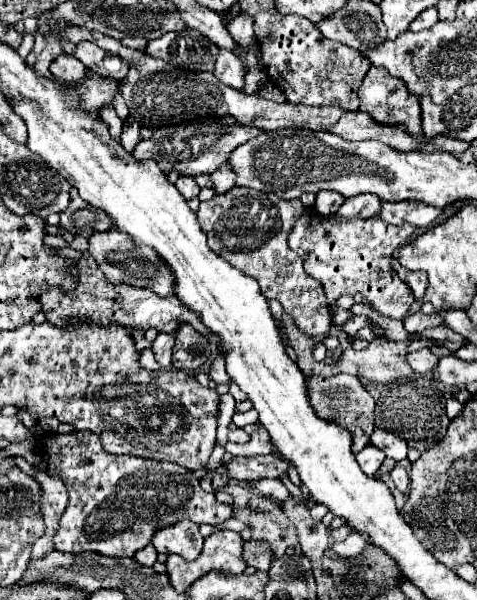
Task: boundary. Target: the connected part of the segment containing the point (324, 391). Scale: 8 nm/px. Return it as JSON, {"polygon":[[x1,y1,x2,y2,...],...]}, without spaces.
{"polygon":[[337,373,331,377,321,377,321,375,311,375,307,377,307,397,309,403,313,407,313,411,321,417,321,407,333,407,331,411,327,411,327,419,341,423,345,429,351,431,351,451,353,455,357,455,365,445,369,445,369,437,371,431,375,429,373,425,373,411,375,411,375,399,369,395,369,391,361,385,359,379,355,379,355,375,347,375,347,373]]}

